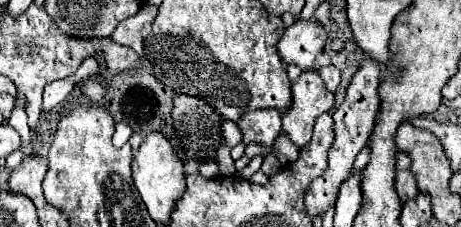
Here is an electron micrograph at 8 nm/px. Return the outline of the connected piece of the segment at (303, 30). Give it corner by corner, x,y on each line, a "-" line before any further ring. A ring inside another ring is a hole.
296,20
278,42
280,58
302,70
312,70
314,58
322,52
326,38
326,28
316,20

